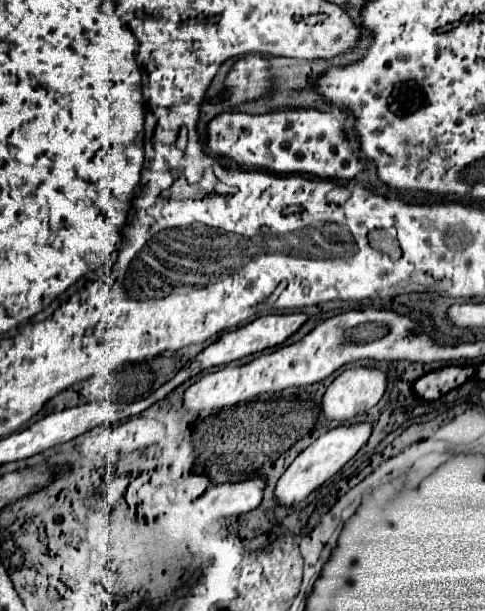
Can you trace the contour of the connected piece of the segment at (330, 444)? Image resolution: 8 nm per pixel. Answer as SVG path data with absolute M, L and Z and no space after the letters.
M354 424L354 426L340 426L324 436L320 436L314 444L310 444L302 454L296 456L296 460L286 468L286 472L280 476L280 480L274 486L272 498L280 506L290 506L302 502L308 494L312 494L320 484L324 484L330 476L334 476L356 452L362 448L362 444L370 436L370 426L368 424Z

